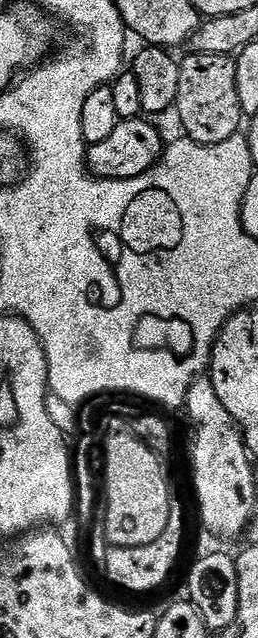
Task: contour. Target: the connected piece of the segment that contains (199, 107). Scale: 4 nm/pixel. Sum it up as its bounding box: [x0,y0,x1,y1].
[174,52,242,145]

